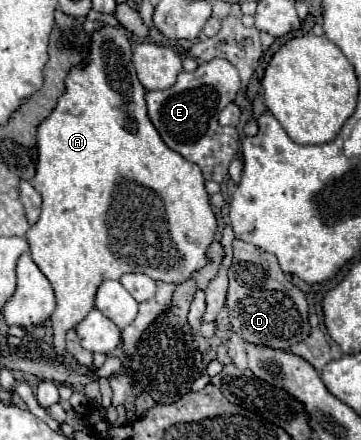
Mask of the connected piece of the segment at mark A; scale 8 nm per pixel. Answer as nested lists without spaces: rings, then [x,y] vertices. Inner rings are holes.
[[[105,26],[99,32],[93,34],[93,42],[91,42],[91,56],[85,68],[75,70],[67,76],[67,92],[59,98],[57,108],[53,110],[53,114],[39,126],[39,164],[37,164],[37,174],[33,178],[33,186],[35,190],[41,194],[43,198],[43,206],[41,206],[41,216],[37,220],[35,226],[29,228],[27,232],[27,242],[29,242],[29,252],[33,262],[39,266],[39,270],[47,276],[47,280],[51,282],[53,290],[55,290],[55,300],[57,300],[57,308],[51,314],[51,330],[53,330],[53,344],[57,352],[65,352],[65,334],[67,330],[75,328],[79,322],[83,322],[83,318],[95,308],[95,294],[97,288],[101,286],[103,280],[119,280],[123,274],[129,272],[139,272],[139,274],[147,274],[153,280],[159,282],[171,282],[171,284],[183,284],[187,278],[191,278],[193,272],[201,270],[209,258],[207,258],[207,250],[215,240],[215,232],[217,232],[217,218],[213,214],[213,208],[209,204],[209,194],[205,192],[205,180],[201,176],[199,166],[187,162],[183,156],[179,156],[177,152],[169,150],[165,146],[165,142],[161,140],[159,132],[155,130],[155,126],[151,124],[149,116],[147,116],[147,106],[145,106],[145,88],[141,86],[141,82],[135,76],[135,68],[131,62],[131,44],[127,40],[127,32],[123,28],[113,28],[113,26]]]

